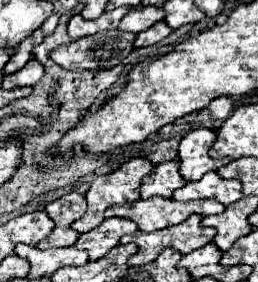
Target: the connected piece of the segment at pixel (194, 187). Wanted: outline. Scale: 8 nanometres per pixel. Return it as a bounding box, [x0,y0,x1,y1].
[172,172,242,206]

